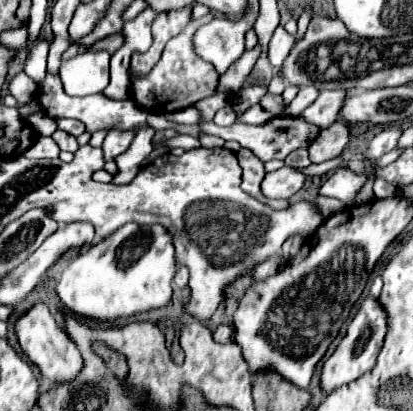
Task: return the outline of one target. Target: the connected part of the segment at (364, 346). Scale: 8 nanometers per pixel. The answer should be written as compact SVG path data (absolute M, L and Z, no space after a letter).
M367 296L359 306L357 316L351 320L347 334L343 336L343 340L339 342L335 352L329 356L329 360L325 360L321 366L321 380L319 380L321 392L329 394L335 386L349 384L349 382L357 380L361 374L369 372L375 366L375 360L383 346L385 332L387 332L387 314L383 312L383 308L379 306L379 302L375 298Z

